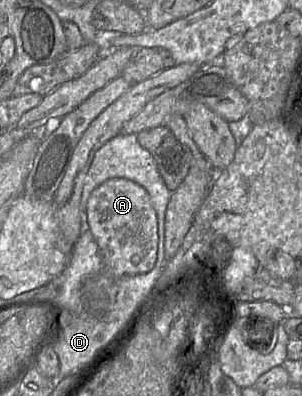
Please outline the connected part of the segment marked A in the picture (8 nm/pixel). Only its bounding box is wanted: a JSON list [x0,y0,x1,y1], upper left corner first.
[82,178,158,313]

